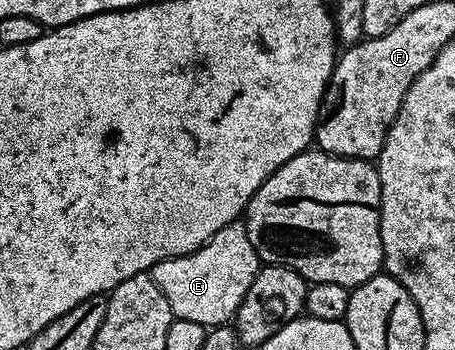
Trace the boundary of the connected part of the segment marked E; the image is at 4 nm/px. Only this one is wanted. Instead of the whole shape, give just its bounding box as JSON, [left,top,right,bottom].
[151,222,262,327]

